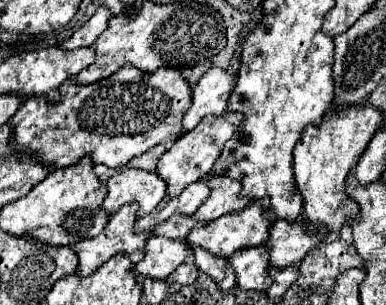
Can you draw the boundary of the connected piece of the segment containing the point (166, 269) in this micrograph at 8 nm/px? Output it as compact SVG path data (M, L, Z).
M152 235L144 249L146 257L134 265L134 273L166 279L178 265L194 255L194 249L184 239L166 239Z

